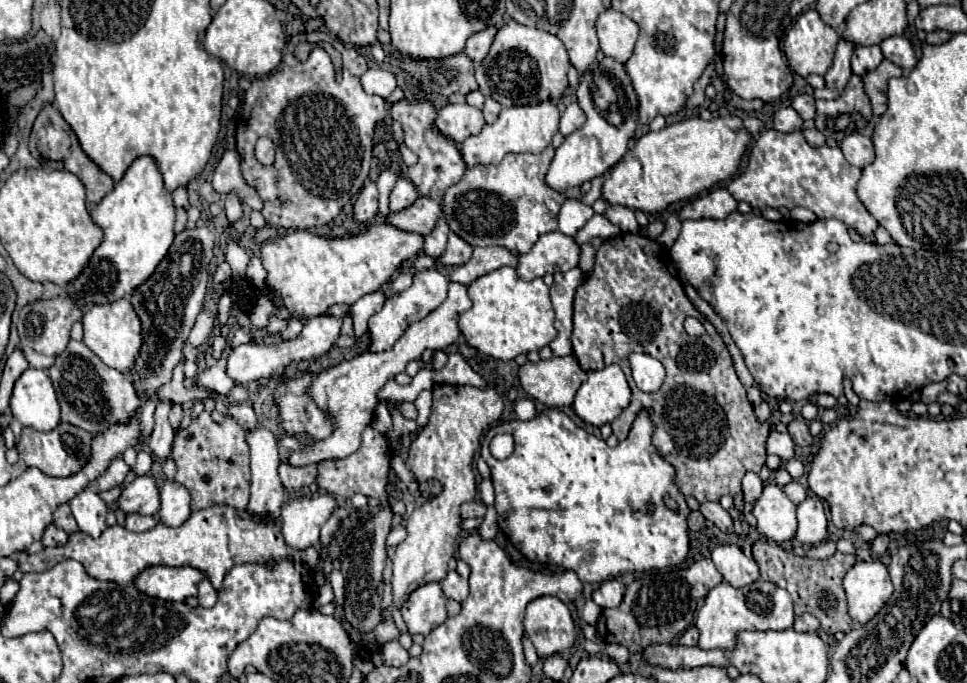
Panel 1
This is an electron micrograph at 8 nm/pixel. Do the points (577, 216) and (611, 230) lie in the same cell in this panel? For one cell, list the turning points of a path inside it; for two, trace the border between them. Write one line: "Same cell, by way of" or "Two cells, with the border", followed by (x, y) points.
Two cells, with the border (573, 237), (580, 229), (582, 229), (582, 227), (584, 227), (584, 225), (586, 225), (586, 223), (595, 214)

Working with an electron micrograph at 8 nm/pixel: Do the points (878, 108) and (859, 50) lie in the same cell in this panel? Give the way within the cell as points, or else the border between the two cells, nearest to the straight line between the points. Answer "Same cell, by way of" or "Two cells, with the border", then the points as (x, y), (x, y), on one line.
Two cells, with the border (862, 76), (865, 72), (872, 69), (876, 69), (876, 67), (878, 67), (878, 65), (880, 65), (880, 63), (885, 58)

